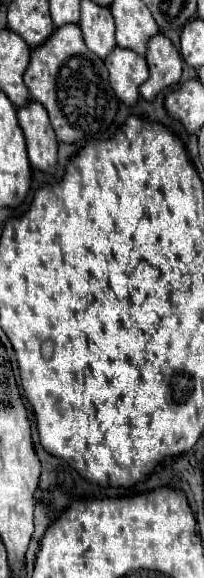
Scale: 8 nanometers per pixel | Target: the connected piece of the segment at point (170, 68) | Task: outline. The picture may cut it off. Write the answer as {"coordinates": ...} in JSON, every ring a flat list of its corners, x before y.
{"coordinates":[[154,35,148,43,146,55,150,77,140,87,140,93,146,101,152,101,160,91,176,85,182,77,182,57,174,45,164,35]]}

